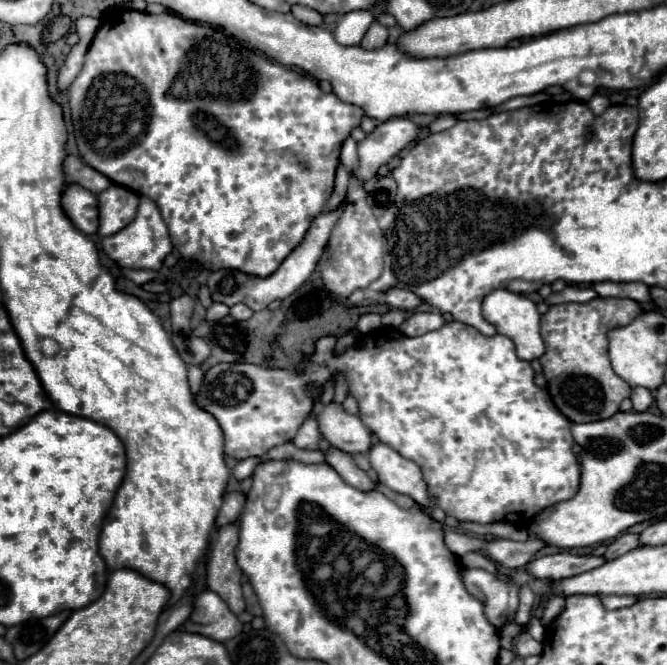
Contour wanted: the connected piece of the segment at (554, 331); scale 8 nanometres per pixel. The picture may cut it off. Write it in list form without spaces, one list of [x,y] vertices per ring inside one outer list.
[[[595,297],[587,303],[563,303],[551,305],[545,315],[541,315],[541,337],[545,341],[545,353],[539,359],[543,365],[543,375],[547,379],[547,389],[555,407],[573,423],[589,423],[601,421],[619,411],[619,405],[625,397],[631,395],[631,387],[613,371],[609,361],[609,339],[607,333],[611,329],[629,325],[639,313],[643,313],[641,305],[633,299],[613,299],[613,297]]]

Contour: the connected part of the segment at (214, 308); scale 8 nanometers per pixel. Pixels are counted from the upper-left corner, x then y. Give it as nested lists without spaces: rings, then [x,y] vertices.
[[[213,303],[213,305],[207,309],[205,319],[207,319],[207,321],[217,321],[217,319],[225,317],[227,313],[229,313],[229,307],[227,307],[227,305],[223,305],[223,303]]]

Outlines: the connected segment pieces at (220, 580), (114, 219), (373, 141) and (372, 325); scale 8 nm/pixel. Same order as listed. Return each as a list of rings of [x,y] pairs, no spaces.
[[[235,523],[219,527],[207,561],[207,587],[223,597],[235,615],[245,611],[245,601],[241,595],[241,569],[235,563],[237,541],[239,529]]]
[[[115,183],[97,195],[99,201],[99,235],[107,237],[121,231],[127,223],[133,221],[139,195],[127,187],[117,187]]]
[[[401,117],[377,125],[373,133],[357,143],[359,165],[355,167],[355,179],[365,183],[375,177],[377,169],[397,155],[405,145],[409,145],[419,131],[421,129],[413,121]]]
[[[367,313],[367,315],[361,315],[359,323],[357,323],[357,329],[361,333],[373,333],[377,329],[381,329],[381,315],[375,315],[375,313]]]

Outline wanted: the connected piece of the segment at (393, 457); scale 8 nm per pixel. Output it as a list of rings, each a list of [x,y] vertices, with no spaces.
[[[373,443],[369,449],[369,461],[375,473],[379,475],[379,483],[387,485],[389,489],[409,495],[413,501],[421,505],[435,505],[435,499],[429,497],[427,485],[421,477],[421,469],[401,457],[395,449],[383,443]]]

